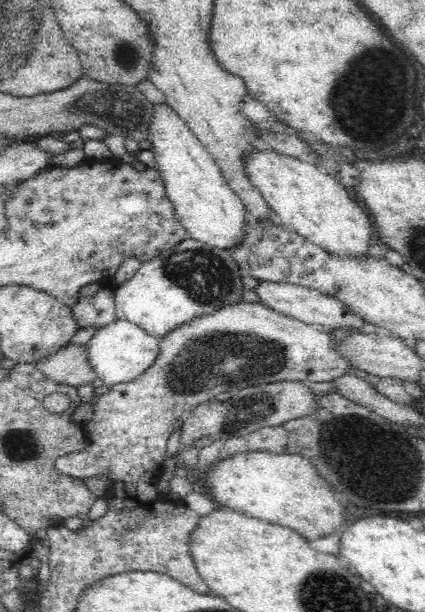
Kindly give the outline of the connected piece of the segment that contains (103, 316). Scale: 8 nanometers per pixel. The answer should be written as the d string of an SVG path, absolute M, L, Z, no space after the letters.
M101 286L93 297L81 297L70 306L72 317L80 329L89 326L104 327L116 319L112 291L111 288Z

